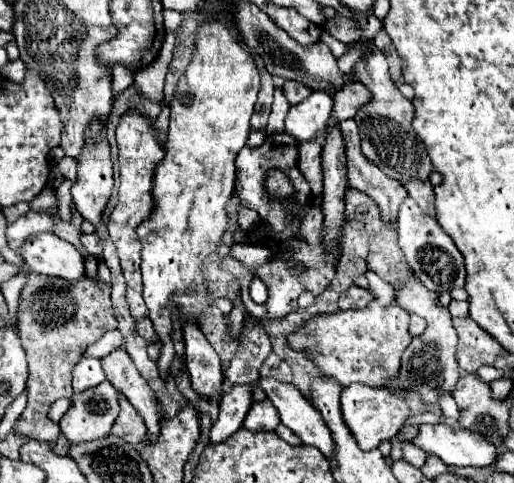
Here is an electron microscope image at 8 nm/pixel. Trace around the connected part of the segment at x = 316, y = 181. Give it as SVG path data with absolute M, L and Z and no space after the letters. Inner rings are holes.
M318 141L314 143L300 143L300 171L310 183L314 195L322 193L322 167L320 167L320 149Z

